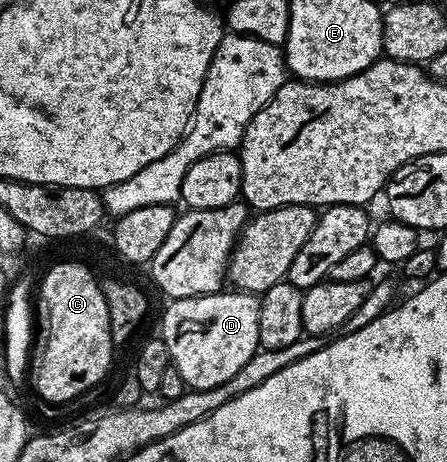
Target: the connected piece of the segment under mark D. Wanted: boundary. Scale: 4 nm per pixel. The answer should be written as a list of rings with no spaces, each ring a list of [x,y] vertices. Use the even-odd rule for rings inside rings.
[[[220,290],[207,296],[190,296],[180,300],[171,300],[163,312],[163,332],[161,339],[167,347],[167,359],[170,367],[181,374],[184,385],[188,389],[212,388],[221,386],[221,382],[229,382],[253,354],[260,351],[259,342],[259,302],[260,297],[250,292],[238,290]]]

